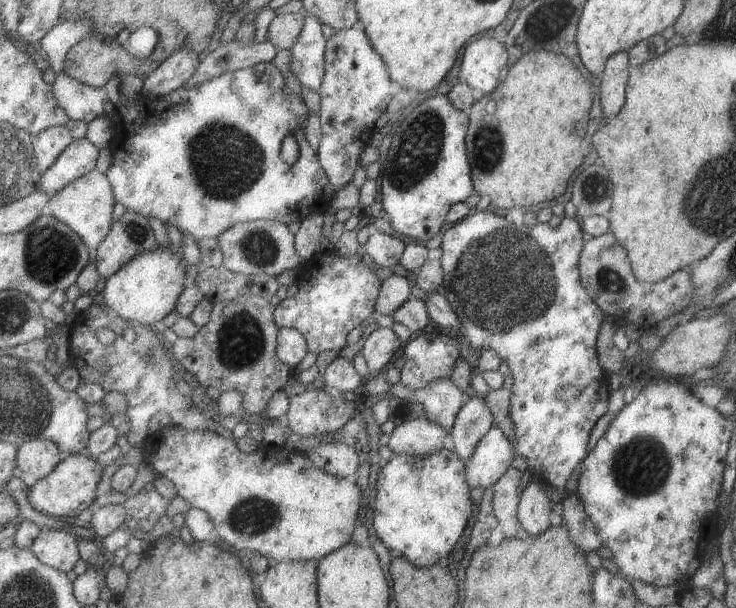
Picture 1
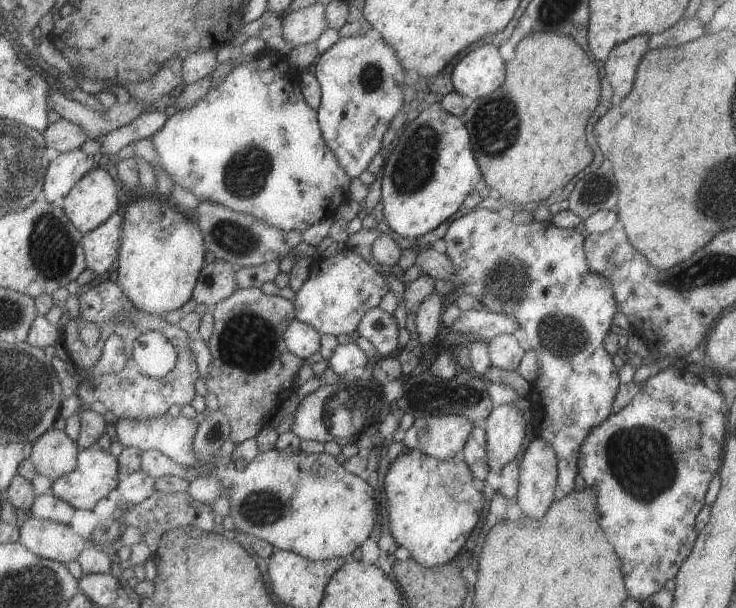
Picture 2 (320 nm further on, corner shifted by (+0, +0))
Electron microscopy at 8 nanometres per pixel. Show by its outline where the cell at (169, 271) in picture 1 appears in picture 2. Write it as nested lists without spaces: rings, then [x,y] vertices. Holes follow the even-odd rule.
[[[139,193],[137,200],[129,202],[126,208],[124,238],[121,257],[118,259],[118,283],[125,290],[127,298],[138,310],[153,316],[164,317],[178,312],[184,304],[193,299],[194,290],[199,283],[201,272],[205,267],[205,236],[195,217],[178,209],[166,201],[159,193]]]

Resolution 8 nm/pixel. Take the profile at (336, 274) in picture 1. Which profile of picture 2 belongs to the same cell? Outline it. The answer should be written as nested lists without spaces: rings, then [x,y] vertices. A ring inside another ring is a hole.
[[[338,247],[337,253],[315,261],[309,280],[294,298],[297,320],[313,326],[321,335],[351,335],[360,329],[365,314],[380,307],[388,294],[387,280],[352,249]]]

